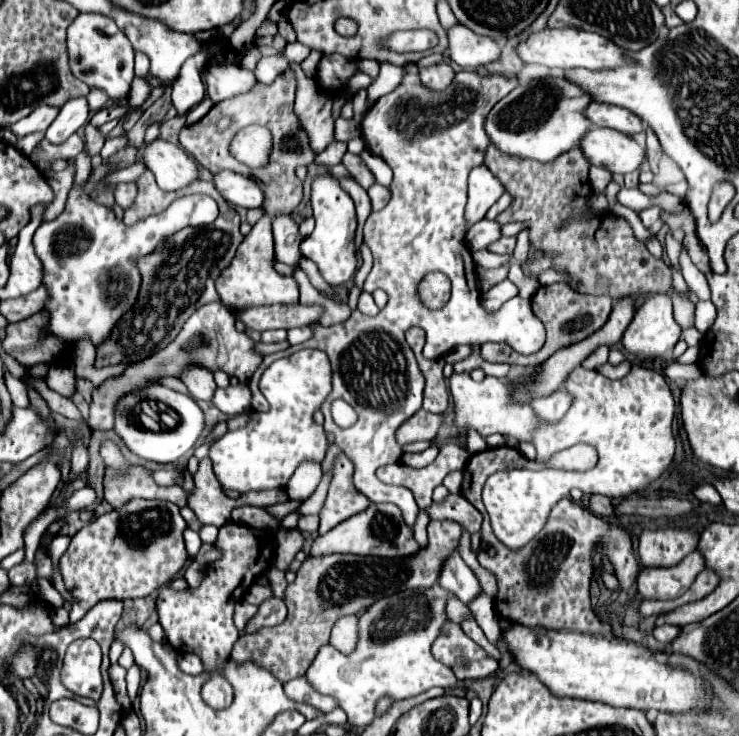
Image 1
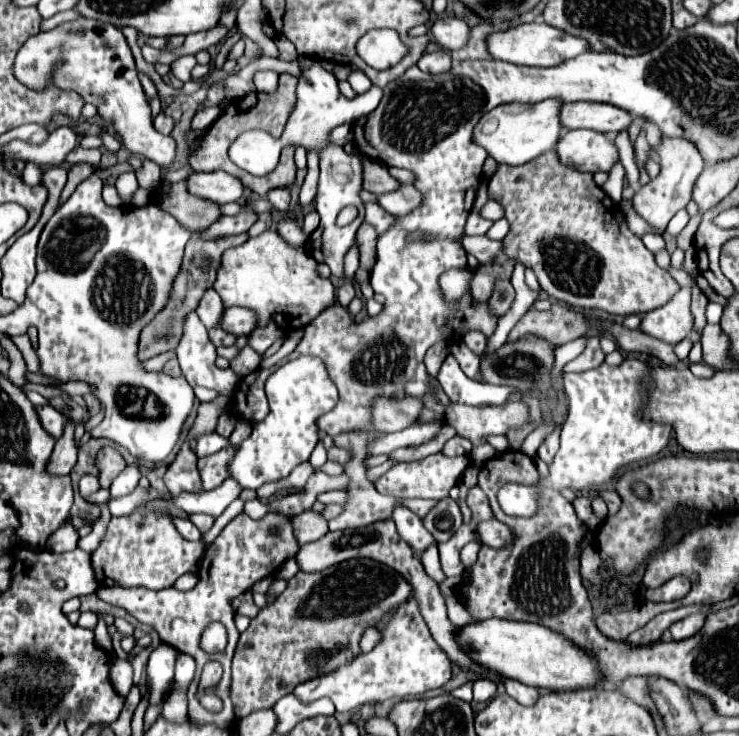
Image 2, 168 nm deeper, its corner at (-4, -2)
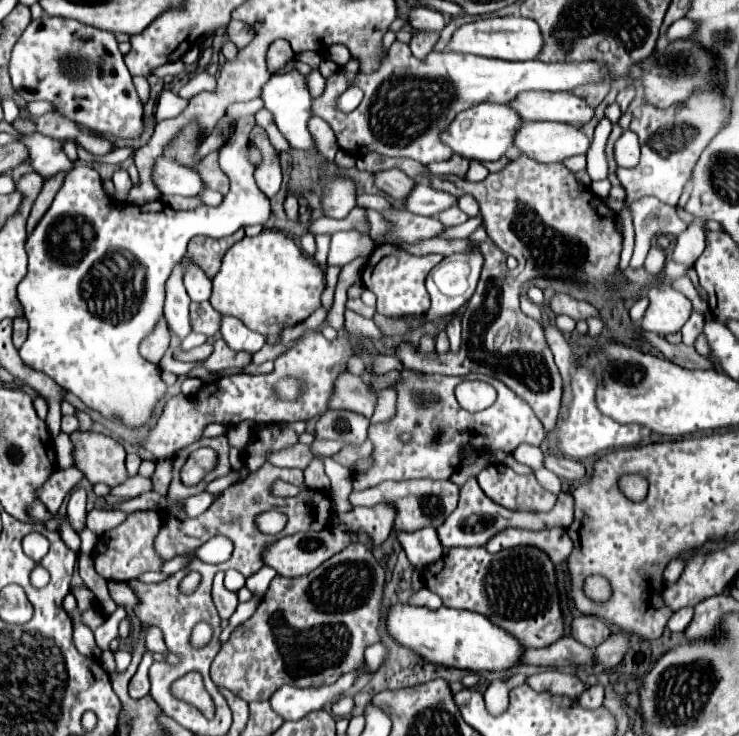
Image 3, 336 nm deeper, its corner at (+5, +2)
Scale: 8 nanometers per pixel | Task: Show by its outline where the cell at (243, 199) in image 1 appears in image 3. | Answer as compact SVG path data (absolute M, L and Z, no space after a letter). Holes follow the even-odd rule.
M160 159L156 163L154 183L162 191L162 195L194 197L204 191L204 181L200 179L200 173L182 163L174 163L172 159Z

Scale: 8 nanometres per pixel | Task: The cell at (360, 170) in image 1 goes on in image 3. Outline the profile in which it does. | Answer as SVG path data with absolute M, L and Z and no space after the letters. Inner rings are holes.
M396 169L374 173L374 183L380 191L384 191L388 197L392 197L396 201L404 199L410 193L410 189L414 187L412 179L408 179L408 175L404 175L402 171L396 171Z

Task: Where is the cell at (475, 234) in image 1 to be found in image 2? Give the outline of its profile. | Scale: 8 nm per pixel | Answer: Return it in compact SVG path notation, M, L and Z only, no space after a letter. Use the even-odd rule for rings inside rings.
M471 211L467 217L467 223L465 223L465 233L467 235L485 235L489 227L491 227L491 221L483 219L477 211Z

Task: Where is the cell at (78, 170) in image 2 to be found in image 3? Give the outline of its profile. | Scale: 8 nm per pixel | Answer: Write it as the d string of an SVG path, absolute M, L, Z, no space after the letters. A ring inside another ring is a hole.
M56 173L54 177L46 179L46 183L44 183L44 187L42 187L42 191L40 191L34 207L32 207L32 213L28 217L28 233L36 227L36 223L42 219L42 215L48 211L54 195L60 191L60 187L64 183L64 177L66 177L66 173Z

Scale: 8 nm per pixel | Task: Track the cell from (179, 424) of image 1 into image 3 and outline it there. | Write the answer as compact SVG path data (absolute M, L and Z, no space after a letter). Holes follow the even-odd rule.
M252 99L248 103L234 103L228 107L226 115L234 117L236 119L236 131L234 135L226 141L228 145L220 149L220 167L222 169L228 169L228 175L230 175L230 191L224 195L222 203L218 207L198 207L194 211L174 211L172 207L168 207L164 201L152 201L152 203L146 203L146 205L132 205L132 203L122 203L122 201L116 201L116 199L110 199L104 191L102 191L102 179L100 175L90 167L90 165L74 165L74 169L66 175L64 179L64 187L56 193L54 197L54 203L52 207L44 213L44 217L40 219L40 223L36 225L36 229L28 235L28 241L26 241L26 253L28 253L28 273L26 277L20 281L18 285L18 301L22 303L22 309L24 309L24 317L28 319L30 323L30 331L28 331L28 339L26 343L22 345L20 349L20 357L22 361L36 369L36 371L42 371L46 373L48 377L52 377L60 387L64 387L64 391L74 391L74 395L78 399L84 401L84 405L88 409L94 409L98 411L102 417L106 419L112 419L112 421L120 421L126 429L138 433L140 429L148 427L150 423L150 417L156 409L156 405L160 403L160 399L164 399L166 395L166 389L168 385L162 381L162 371L158 365L154 363L148 363L146 359L140 357L136 345L140 345L140 341L154 329L154 325L158 323L158 319L162 317L162 307L164 307L164 287L166 287L166 281L168 281L168 275L172 273L172 267L176 267L176 263L182 261L184 257L184 251L186 251L186 245L192 237L196 235L204 235L204 237L214 237L214 239L222 239L222 237L228 237L232 233L236 233L240 227L248 227L248 225L254 225L254 223L264 223L268 217L270 217L270 201L266 199L266 195L256 187L256 181L254 181L254 167L248 163L246 159L246 145L248 145L248 137L250 137L250 131L254 127L254 115L262 109L262 101L260 99Z

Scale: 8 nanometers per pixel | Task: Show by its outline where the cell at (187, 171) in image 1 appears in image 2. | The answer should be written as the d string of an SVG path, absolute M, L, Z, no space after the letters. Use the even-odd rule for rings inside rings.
M79 17L61 23L51 31L41 31L23 43L15 57L13 73L31 91L43 91L53 85L61 91L79 93L85 103L97 107L97 115L103 123L111 121L123 147L135 155L155 161L159 167L171 167L175 159L175 141L153 127L151 107L121 29Z

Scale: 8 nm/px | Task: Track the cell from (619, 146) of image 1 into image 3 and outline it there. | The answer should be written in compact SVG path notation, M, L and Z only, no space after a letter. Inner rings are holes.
M534 121L520 127L516 147L538 163L562 163L568 157L586 155L590 139L574 125Z

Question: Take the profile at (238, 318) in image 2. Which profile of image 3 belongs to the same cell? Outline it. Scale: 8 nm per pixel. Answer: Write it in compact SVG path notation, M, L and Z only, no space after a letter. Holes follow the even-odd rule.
M208 301L192 303L190 305L190 317L192 317L192 327L196 333L204 333L210 337L218 335L222 313L216 311Z

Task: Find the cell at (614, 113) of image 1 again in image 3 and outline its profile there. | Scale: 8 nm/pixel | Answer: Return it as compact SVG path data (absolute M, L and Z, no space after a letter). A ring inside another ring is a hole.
M528 91L520 93L510 103L524 121L558 121L570 125L586 125L592 121L596 109L572 93L544 93Z

